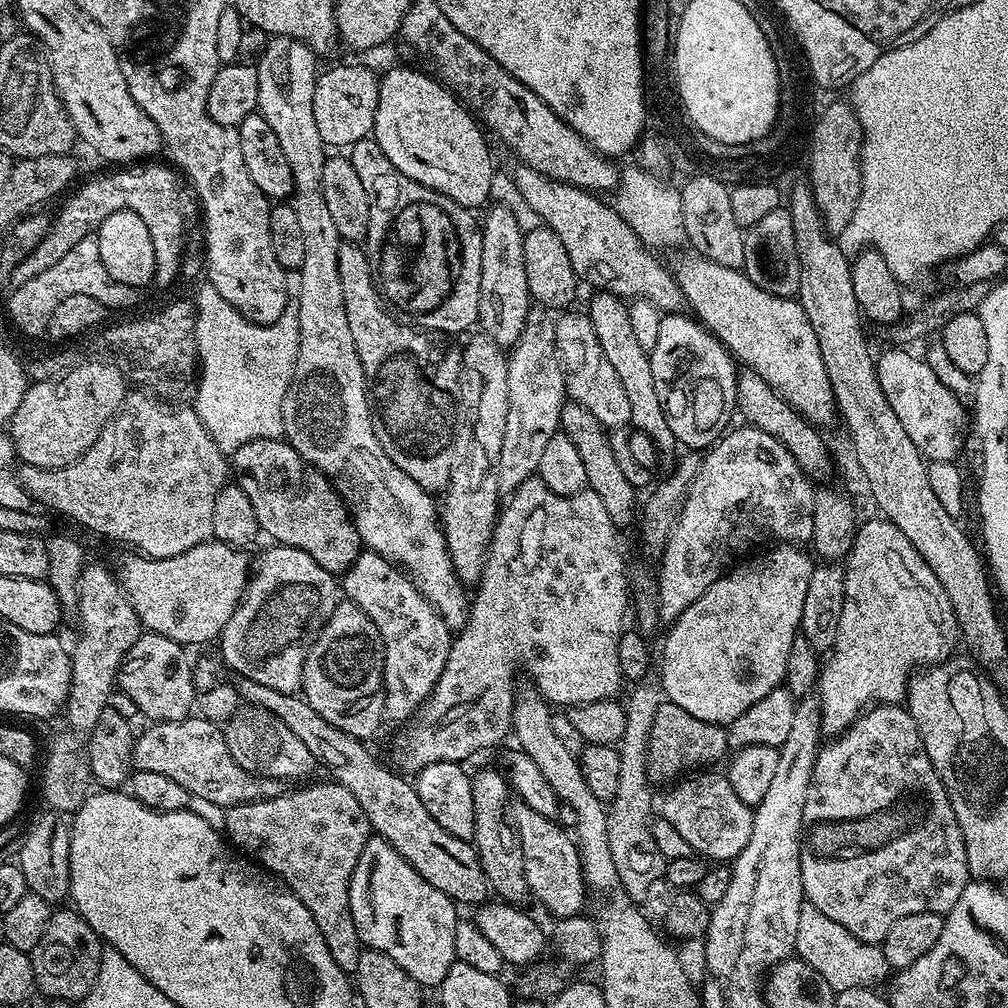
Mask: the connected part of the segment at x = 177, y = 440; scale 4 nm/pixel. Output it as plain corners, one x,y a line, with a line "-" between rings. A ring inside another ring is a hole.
132,390
125,391
124,401
121,402
120,408
112,415
110,422
106,422
106,426
102,426
102,434
98,434
98,442
94,442
94,446
90,446
90,450
86,450
86,454
82,454
82,458
78,458
61,468
39,468
38,466
21,463
14,472
22,490
26,490
29,501
36,503
37,500
38,503
45,504
46,507
53,508
56,512
61,512
66,519
81,524
86,531
97,532
98,535
105,536
108,540
117,540
120,546
127,546
139,555
152,556
155,560
174,558
194,546
205,544
206,541
213,539
214,503
218,494
228,482
227,474
229,477
230,466
227,455
210,438
210,434
203,422
200,421
200,416
195,407
175,408
174,405
163,404
162,401
155,400
154,397
147,396
144,392
132,392

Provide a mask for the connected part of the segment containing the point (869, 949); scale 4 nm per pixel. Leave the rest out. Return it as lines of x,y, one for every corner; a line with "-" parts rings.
807,902
801,906
795,955
814,966
814,970
826,978
835,993
851,988
875,989
880,986
876,984
882,983
884,979
885,983
890,976
886,954
880,944
867,944
854,938
846,926
838,926
838,922
826,918
822,910

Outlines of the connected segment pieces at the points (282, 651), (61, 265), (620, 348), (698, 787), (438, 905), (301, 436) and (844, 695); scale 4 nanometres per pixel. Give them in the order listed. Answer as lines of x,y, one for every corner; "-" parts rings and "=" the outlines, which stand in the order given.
273,543
260,557
255,557
254,571
251,573
248,589
240,604
230,614
230,622
220,631
219,659
237,672
237,677
253,680
262,686
271,686
273,690
299,693
302,688
302,670
308,657
308,649
317,632
334,614
337,604
342,600
342,588
337,577
322,570
306,550
291,548
285,544
=
94,234
88,235
78,244
69,247
64,256
52,266
40,272
28,282
15,287
8,300
8,314
13,324
28,336
41,336
47,331
48,322
56,307
67,296
84,294
101,302
108,310
108,292
120,292
119,283
110,278
109,271
102,264
98,253
98,240
=
597,291
596,297
586,307
586,315
590,318
590,326
594,326
594,334
598,334
598,343
602,345
602,354
614,366
618,373
618,382
622,382
626,389
626,398
630,401
631,427
645,432
664,452
672,452
678,448
674,434
671,433
667,416
663,412
658,400
657,387
654,384
654,373
651,369
650,353
642,350
637,341
630,323
630,310
628,304
621,297
609,292
=
700,770
673,783
669,787
673,788
664,796
662,818
690,842
693,853
712,862
732,862
750,840
754,808
734,794
734,786
730,786
727,775
720,773
719,776
714,771
=
375,834
368,837
362,850
362,858
358,858
358,866
354,866
354,874
350,878
350,914
354,914
354,926
358,930
358,938
364,948
373,948
389,958
394,958
410,978
417,980
425,989
435,989
446,978
446,970
456,963
454,950
454,930
458,923
458,905
442,890
434,890
390,842
=
273,36
260,59
255,62
258,74
256,107
262,118
270,122
274,138
278,138
278,146
282,146
282,154
286,154
286,162
290,162
290,174
294,174
290,203
306,245
306,258
302,258
302,266
298,269
300,294
294,298
300,345
292,381
282,402
283,439
288,441
291,448
298,450
306,463
313,464
335,486
336,492
348,507
348,515
352,517
352,524
358,530
361,545
367,551
377,552
382,558
403,568
415,582
416,589
444,619
446,626
459,630
464,627
470,615
470,596
469,593
464,593
467,592
465,585
461,584
450,562
444,530
438,519
437,501
435,504
430,493
418,486
418,482
414,482
414,478
410,478
406,470
398,470
398,466
394,466
386,450
382,450
378,434
374,434
372,411
368,405
368,387
364,381
358,350
354,346
354,334
350,334
350,322
346,319
346,306
342,302
342,278
338,278
338,250
342,237
338,234
338,226
334,226
334,217
330,215
322,191
326,145
314,122
314,86
318,75
316,60
317,53
301,40
289,36
=
883,518
875,519
868,520
865,524
863,521
857,527
854,546
848,551
847,557
842,564
845,578
845,600
842,602
842,614
838,623
837,640
834,642
830,655
827,657
829,660
825,659
823,661
818,681
820,730
828,738
841,736
869,706
900,704
908,695
908,682
912,679
914,673
925,666
941,664
943,660
949,660
957,651
958,645
962,640
956,615
950,606
950,598
946,598
946,590
942,590
942,582
938,582
934,570
930,570
930,566
926,566
926,558
922,558
922,554
918,554
918,550
914,550
914,542
910,542
910,538
906,538
906,534
902,530
898,530
898,526
894,526
890,521

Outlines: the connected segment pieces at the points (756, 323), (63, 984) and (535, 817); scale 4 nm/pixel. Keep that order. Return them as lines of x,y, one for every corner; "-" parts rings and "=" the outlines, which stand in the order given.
688,255
687,260
680,260
674,267
674,275
682,290
685,303
691,313
705,328
717,337
724,347
743,367
762,374
762,378
792,408
797,408
807,420
817,426
825,426
837,415
836,402
832,399
830,378
826,374
826,366
822,362
822,350
818,346
818,338
814,334
814,326
810,326
810,318
806,318
806,310
802,310
799,299
786,296
775,296
750,282
738,268
718,266
718,262
710,262
704,256
=
71,907
63,908
53,911
50,922
46,922
42,939
30,953
36,979
35,991
48,1000
79,1002
86,998
86,994
90,994
90,986
94,986
94,978
98,978
106,948
98,933
80,917
79,912
=
516,802
510,811
512,824
522,842
522,862
526,862
526,882
531,899
536,899
556,918
583,913
586,885
575,839
553,817
538,814
538,810
530,810
530,806

